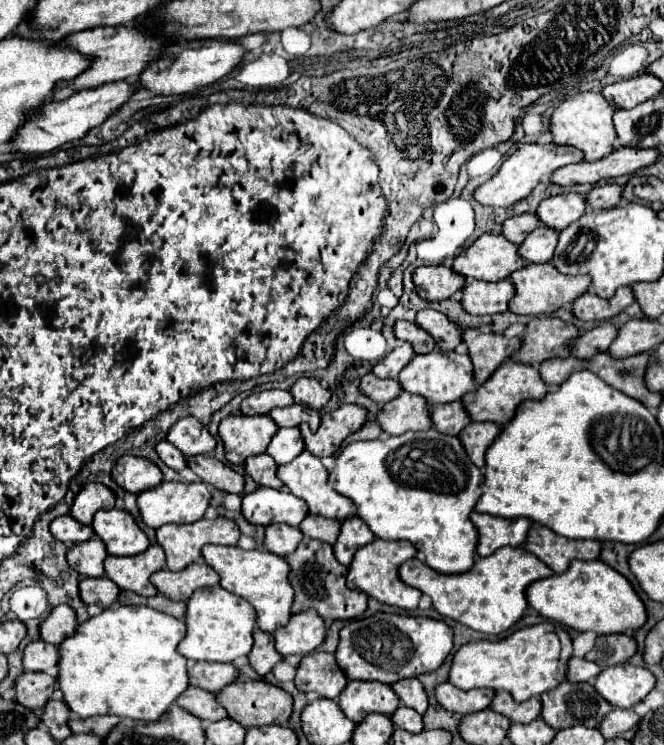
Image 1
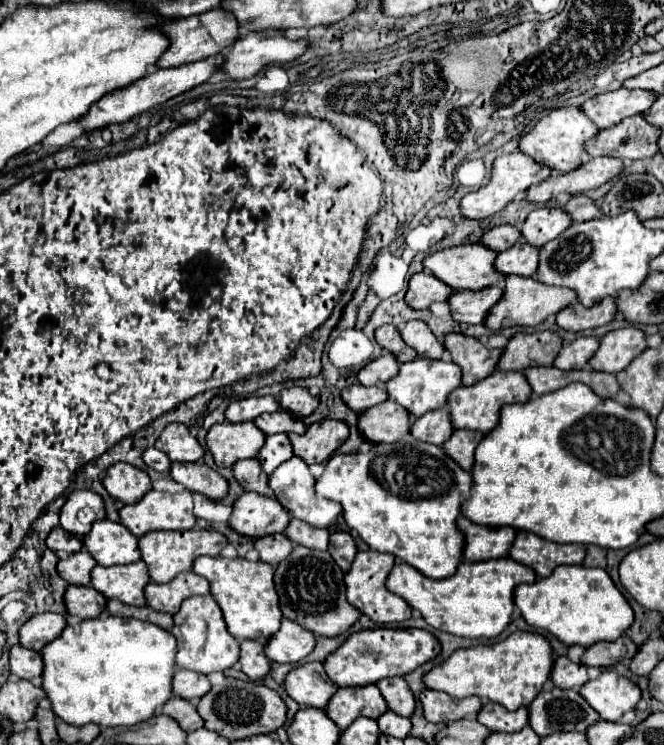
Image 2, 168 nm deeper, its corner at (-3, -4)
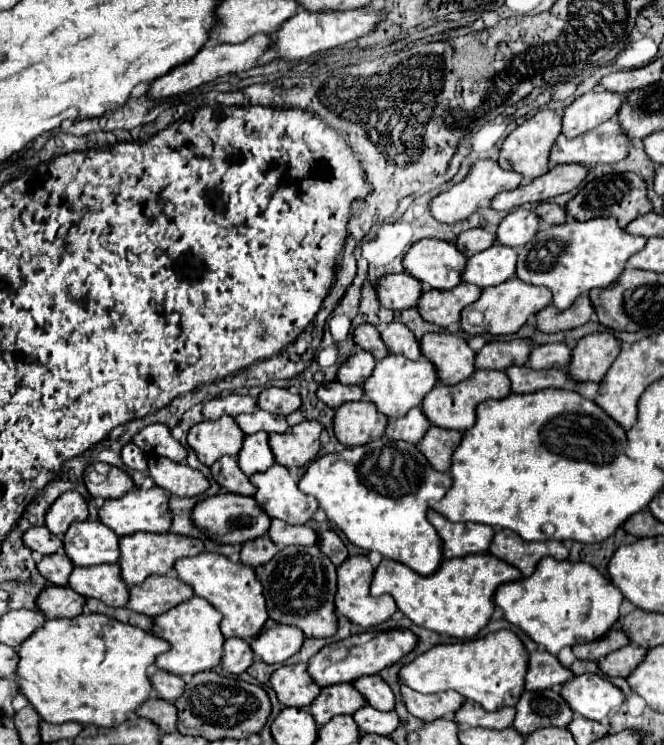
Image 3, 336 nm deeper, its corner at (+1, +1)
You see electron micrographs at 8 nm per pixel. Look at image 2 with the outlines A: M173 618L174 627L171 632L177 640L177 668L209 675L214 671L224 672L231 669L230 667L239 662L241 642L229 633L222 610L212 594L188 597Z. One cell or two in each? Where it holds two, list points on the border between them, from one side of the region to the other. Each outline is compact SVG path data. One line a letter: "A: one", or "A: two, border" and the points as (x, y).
A: one

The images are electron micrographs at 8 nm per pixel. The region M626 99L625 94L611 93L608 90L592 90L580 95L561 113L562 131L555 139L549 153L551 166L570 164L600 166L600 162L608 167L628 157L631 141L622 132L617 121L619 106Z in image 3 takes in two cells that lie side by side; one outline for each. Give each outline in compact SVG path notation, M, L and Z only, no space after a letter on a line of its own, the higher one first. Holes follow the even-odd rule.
M603 89L580 95L561 113L561 134L572 139L615 118L623 99L626 99L625 94Z
M615 117L572 139L559 134L551 146L549 161L551 166L595 164L598 167L600 162L604 162L611 167L628 157L630 144Z

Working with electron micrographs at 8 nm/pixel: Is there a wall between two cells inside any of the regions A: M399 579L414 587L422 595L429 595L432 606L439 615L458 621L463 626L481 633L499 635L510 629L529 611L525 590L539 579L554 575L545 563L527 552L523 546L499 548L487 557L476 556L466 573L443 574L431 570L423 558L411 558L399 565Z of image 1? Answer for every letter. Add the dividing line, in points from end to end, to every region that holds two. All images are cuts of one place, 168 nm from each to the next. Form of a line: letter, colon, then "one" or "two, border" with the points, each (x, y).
A: one

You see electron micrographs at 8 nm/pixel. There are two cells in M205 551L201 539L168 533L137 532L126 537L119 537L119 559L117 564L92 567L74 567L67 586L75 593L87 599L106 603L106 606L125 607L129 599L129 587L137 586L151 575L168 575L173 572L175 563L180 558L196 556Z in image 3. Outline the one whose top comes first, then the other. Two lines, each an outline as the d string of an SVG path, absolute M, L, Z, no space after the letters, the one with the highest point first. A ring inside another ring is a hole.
M137 532L126 537L119 537L119 577L124 583L137 586L151 575L168 575L173 572L175 563L180 558L196 556L205 551L201 539L168 533Z
M117 564L74 567L67 586L84 598L95 599L114 608L125 607L129 599L129 587L119 577Z

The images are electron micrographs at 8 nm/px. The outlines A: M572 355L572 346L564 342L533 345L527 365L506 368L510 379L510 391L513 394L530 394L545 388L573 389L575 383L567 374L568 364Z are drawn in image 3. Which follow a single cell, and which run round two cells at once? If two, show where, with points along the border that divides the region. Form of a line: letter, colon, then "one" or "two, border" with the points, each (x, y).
A: two, border (527, 364), (531, 369), (536, 370), (554, 367), (566, 371)

